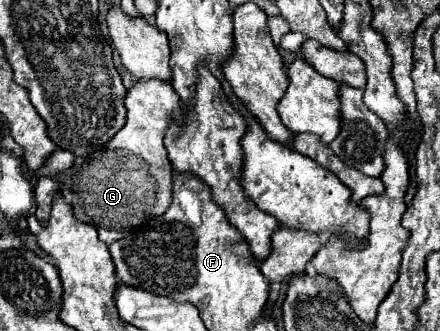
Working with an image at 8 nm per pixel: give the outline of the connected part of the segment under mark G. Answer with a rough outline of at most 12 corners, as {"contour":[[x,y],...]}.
{"contour":[[138,80],[126,124],[72,176],[76,218],[112,244],[172,202],[180,96]]}

